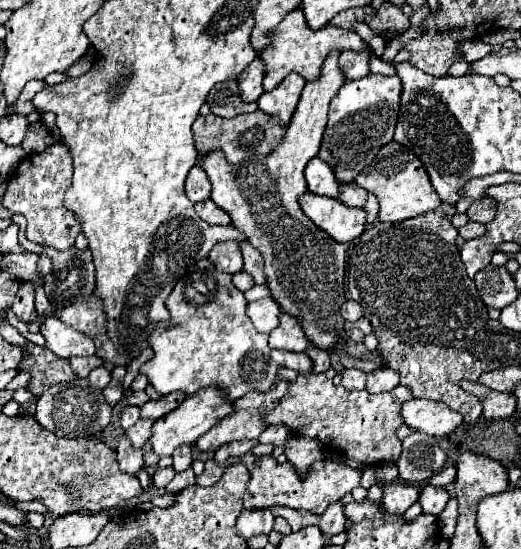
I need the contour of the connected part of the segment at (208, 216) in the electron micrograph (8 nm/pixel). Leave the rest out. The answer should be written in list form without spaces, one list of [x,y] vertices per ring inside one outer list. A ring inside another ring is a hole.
[[[212,199],[198,201],[196,203],[196,213],[210,225],[230,225],[230,217]]]

